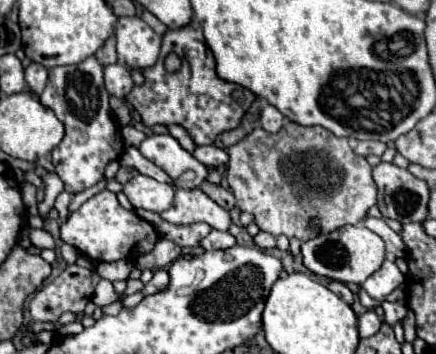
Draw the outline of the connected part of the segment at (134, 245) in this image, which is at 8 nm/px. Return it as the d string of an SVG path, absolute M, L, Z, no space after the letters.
M103 190L91 200L87 200L77 212L67 218L67 222L61 224L61 240L95 262L135 260L137 256L147 254L157 242L157 238L157 230L149 222L141 220L137 214L121 208L117 196L109 190Z

